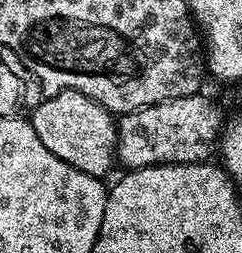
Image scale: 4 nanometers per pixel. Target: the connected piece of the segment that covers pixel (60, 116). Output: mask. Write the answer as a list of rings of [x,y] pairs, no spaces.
[[[62,90],[53,96],[44,96],[40,105],[30,114],[30,122],[34,126],[34,134],[38,134],[42,146],[46,146],[46,150],[50,150],[54,158],[62,158],[62,162],[86,174],[107,177],[112,164],[117,163],[117,117],[98,102],[94,102],[94,98],[78,90]]]

